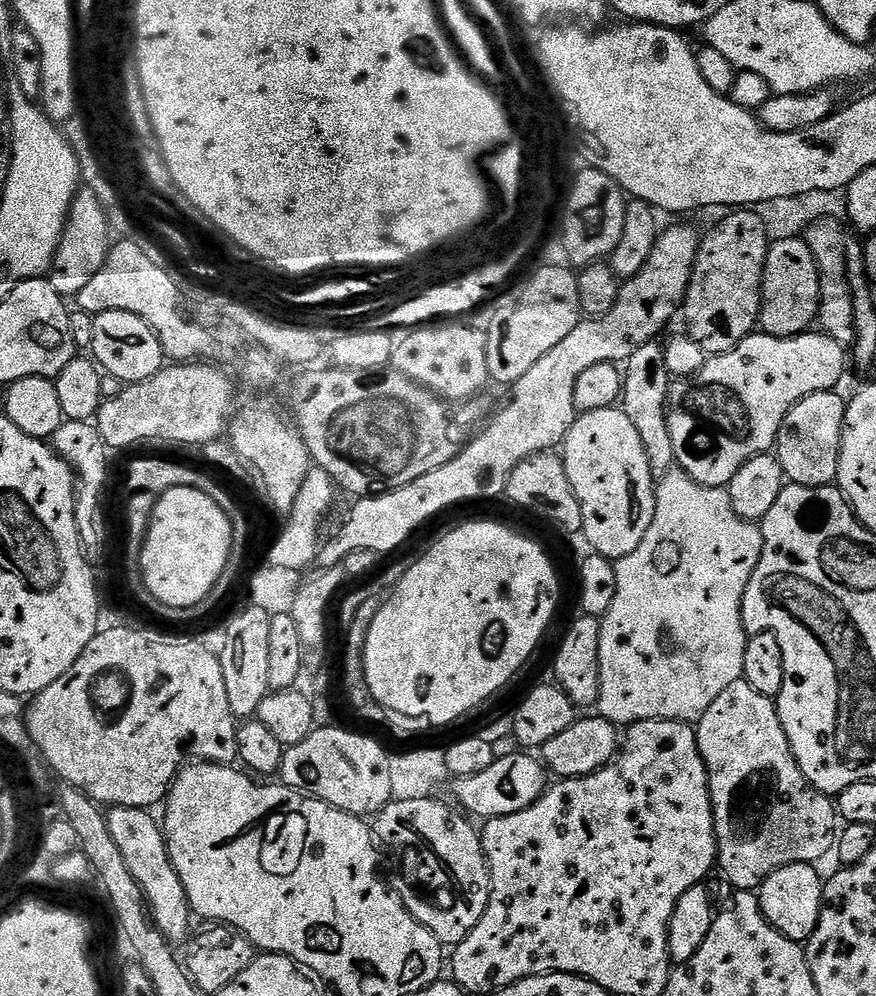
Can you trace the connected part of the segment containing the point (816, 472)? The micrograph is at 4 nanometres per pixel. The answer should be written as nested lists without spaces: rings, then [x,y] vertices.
[[[833,390],[810,394],[810,398],[802,398],[790,410],[790,414],[786,414],[778,430],[774,455],[791,483],[827,488],[835,481],[846,407],[845,397],[840,397],[838,393],[839,391]]]

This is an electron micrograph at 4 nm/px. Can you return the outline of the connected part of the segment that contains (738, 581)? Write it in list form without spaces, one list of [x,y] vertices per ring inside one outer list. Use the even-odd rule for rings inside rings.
[[[673,466],[666,475],[659,477],[656,484],[656,509],[650,522],[650,530],[646,530],[646,538],[638,545],[634,554],[626,554],[626,558],[615,561],[618,574],[618,590],[614,593],[614,602],[610,602],[610,610],[600,620],[600,641],[598,642],[598,658],[600,659],[600,693],[594,705],[595,711],[604,720],[617,726],[627,726],[651,720],[677,720],[683,724],[695,725],[696,721],[710,710],[711,704],[730,686],[738,682],[744,674],[746,662],[746,646],[749,633],[742,622],[742,598],[746,594],[746,586],[754,574],[760,561],[762,550],[762,534],[753,521],[743,520],[734,514],[734,506],[730,502],[727,488],[702,486],[690,478],[679,466]]]

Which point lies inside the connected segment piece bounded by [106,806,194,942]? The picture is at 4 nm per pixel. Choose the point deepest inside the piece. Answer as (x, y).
(140, 837)

